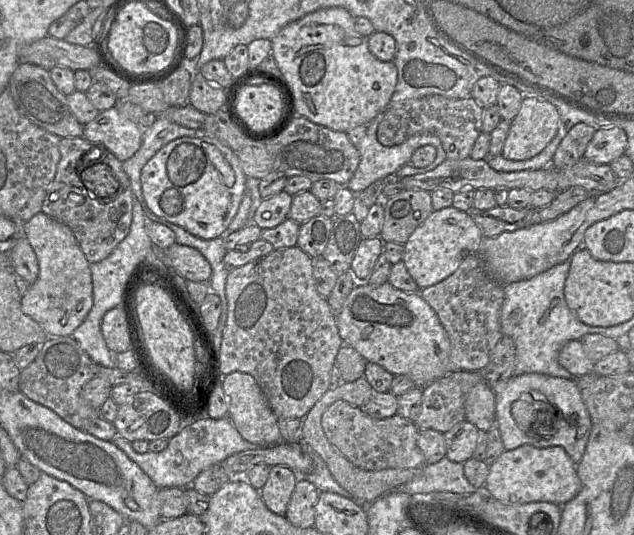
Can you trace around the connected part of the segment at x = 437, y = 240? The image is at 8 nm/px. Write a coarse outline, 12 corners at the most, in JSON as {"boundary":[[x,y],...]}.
{"boundary":[[433,211],[404,244],[418,287],[451,276],[478,254],[469,212]]}

